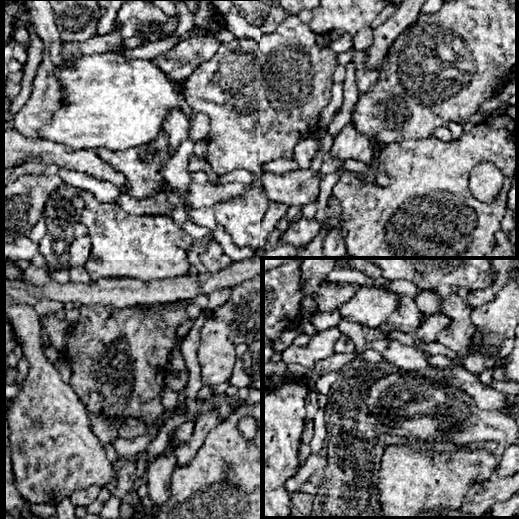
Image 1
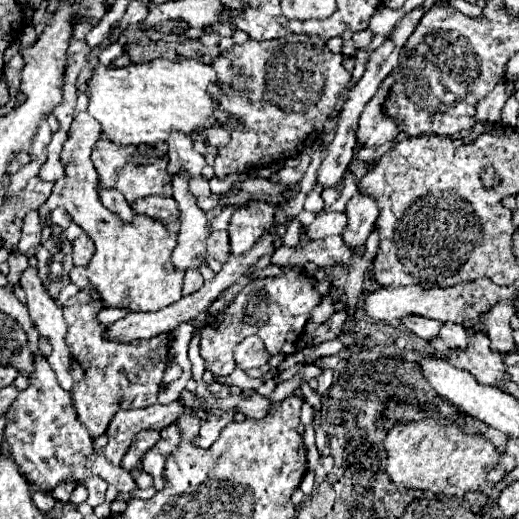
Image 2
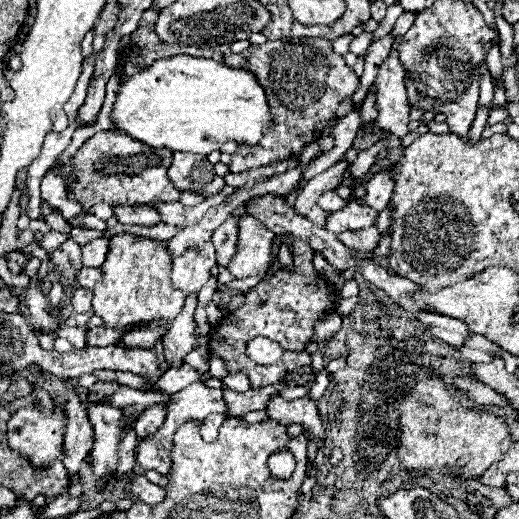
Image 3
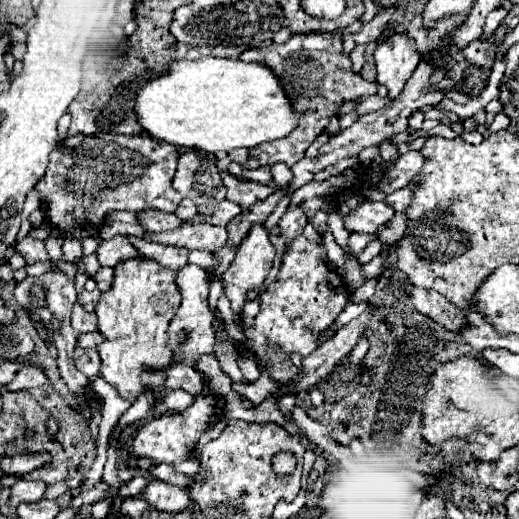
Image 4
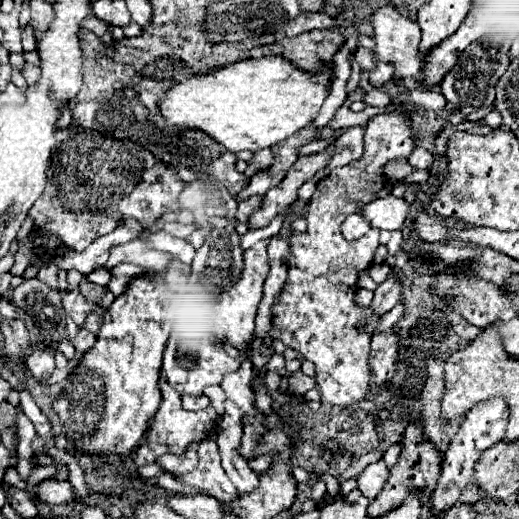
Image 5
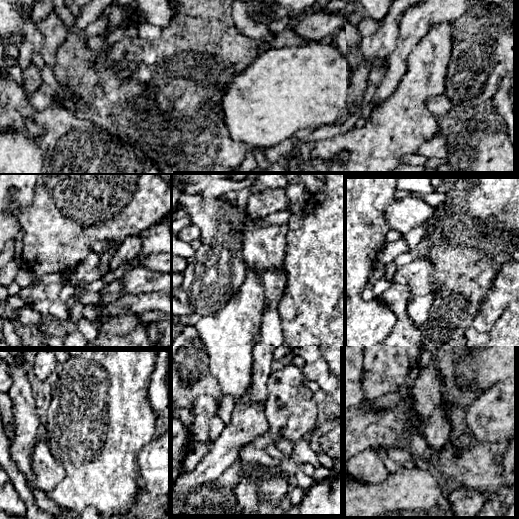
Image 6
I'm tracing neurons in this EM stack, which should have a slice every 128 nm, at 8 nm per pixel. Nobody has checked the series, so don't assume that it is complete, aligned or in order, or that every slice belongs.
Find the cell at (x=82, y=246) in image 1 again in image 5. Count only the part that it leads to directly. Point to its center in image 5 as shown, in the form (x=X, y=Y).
(x=135, y=251)

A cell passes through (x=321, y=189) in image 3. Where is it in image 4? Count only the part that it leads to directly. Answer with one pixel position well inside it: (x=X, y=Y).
(x=293, y=223)

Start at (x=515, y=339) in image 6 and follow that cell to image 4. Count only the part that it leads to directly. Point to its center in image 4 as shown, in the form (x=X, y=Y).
(x=463, y=403)

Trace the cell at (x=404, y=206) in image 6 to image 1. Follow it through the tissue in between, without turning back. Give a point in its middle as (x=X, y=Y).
(x=302, y=232)

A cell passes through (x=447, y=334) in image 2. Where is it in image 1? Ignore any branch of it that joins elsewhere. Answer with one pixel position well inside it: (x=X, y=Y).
(x=428, y=332)

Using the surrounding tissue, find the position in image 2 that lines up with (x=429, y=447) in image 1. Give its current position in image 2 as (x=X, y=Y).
(x=424, y=450)

